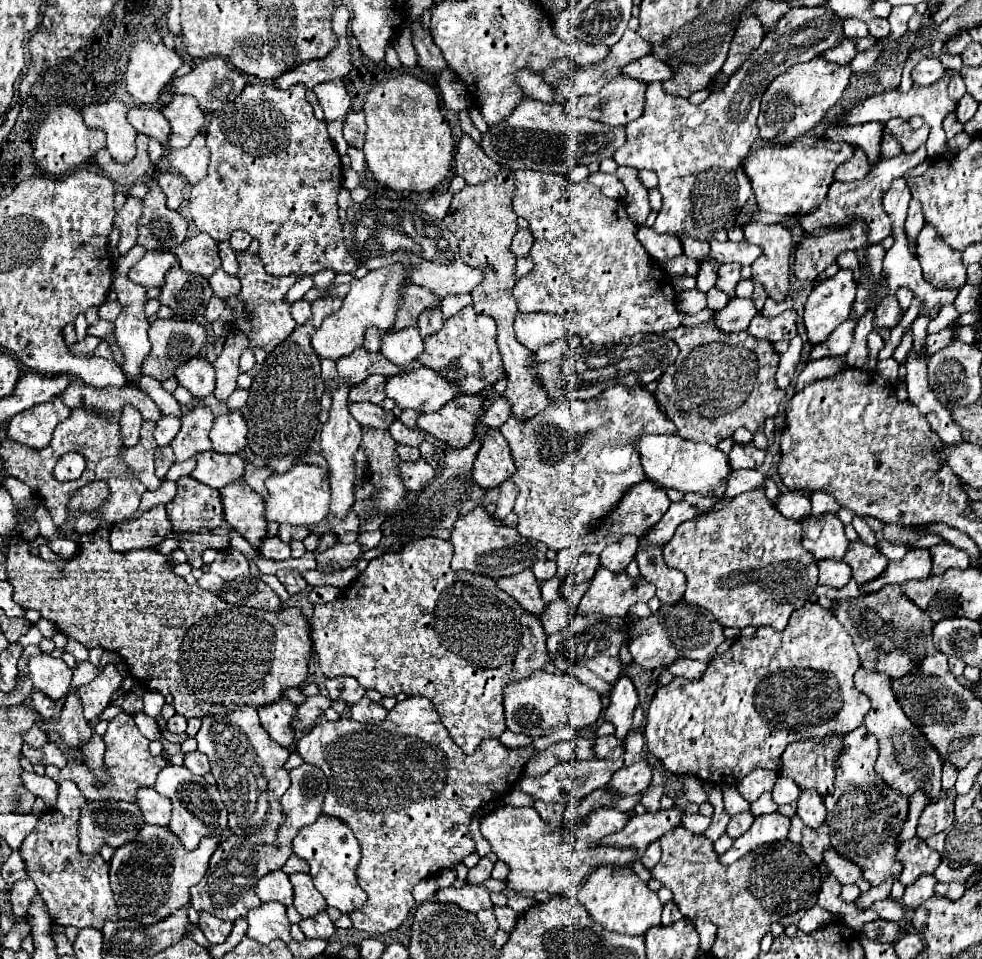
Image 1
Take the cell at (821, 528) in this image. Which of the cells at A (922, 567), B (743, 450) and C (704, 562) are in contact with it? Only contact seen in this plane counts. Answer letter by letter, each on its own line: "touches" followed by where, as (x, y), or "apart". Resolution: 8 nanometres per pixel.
A: apart
B: apart
C: touches (803, 545)

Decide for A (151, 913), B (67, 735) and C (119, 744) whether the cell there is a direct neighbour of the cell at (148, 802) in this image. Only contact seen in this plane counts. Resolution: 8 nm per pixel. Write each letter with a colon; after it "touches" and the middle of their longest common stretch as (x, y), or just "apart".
A: touches (157, 824)
B: apart
C: touches (140, 788)

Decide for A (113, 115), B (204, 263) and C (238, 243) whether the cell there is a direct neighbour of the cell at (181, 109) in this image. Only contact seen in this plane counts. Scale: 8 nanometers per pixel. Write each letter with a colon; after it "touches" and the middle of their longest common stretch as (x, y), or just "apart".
A: apart
B: apart
C: apart

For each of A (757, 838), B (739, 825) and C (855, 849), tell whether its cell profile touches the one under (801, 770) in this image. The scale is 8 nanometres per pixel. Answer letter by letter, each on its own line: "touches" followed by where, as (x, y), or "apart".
A: apart
B: apart
C: touches (834, 768)

